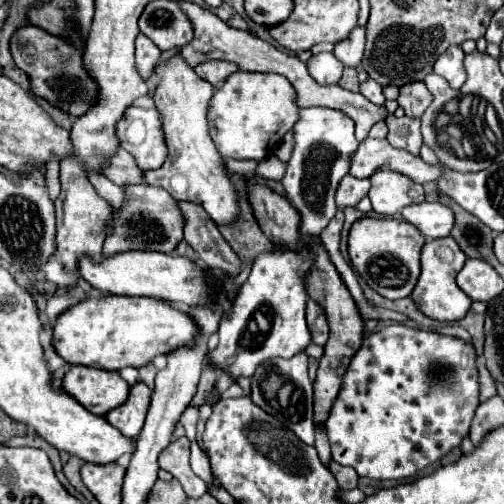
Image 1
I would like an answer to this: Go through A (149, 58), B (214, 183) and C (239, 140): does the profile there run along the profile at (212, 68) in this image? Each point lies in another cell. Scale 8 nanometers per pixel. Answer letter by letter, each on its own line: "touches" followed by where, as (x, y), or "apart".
A: apart
B: touches (203, 78)
C: touches (226, 78)

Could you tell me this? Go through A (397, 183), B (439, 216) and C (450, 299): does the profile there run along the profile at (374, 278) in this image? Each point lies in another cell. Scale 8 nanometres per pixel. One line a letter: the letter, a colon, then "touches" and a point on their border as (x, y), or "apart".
A: touches (383, 215)
B: touches (415, 228)
C: touches (420, 267)

